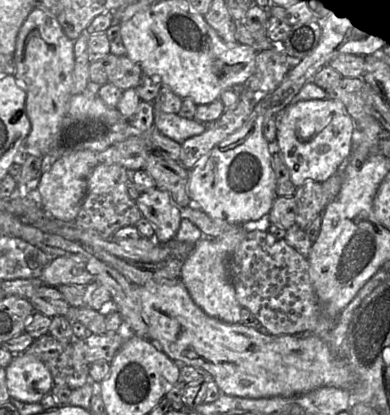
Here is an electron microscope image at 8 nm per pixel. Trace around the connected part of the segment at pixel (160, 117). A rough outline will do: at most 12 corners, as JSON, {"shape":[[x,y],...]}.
{"shape":[[154,108],[154,126],[182,144],[206,125]]}

